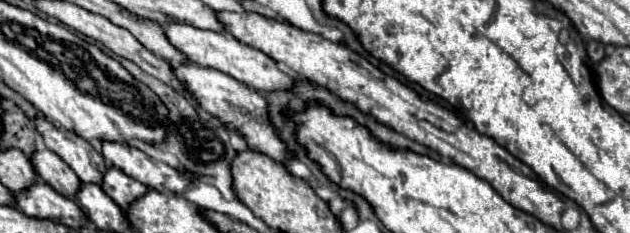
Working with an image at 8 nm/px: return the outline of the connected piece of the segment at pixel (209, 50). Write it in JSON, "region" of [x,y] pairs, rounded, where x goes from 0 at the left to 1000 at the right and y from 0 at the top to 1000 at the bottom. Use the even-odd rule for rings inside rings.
{"region":[[[268,99],[262,107],[262,142],[268,159],[268,176],[287,210],[306,270],[319,279],[319,288],[335,288],[344,296],[351,313],[367,322],[370,339],[408,382],[408,391],[459,391],[468,365],[468,330],[449,313],[440,288],[440,262],[430,253],[427,236],[370,167],[370,150],[363,142],[341,142],[341,133],[325,133],[325,124],[313,124],[303,107],[287,107],[287,99]]]}

